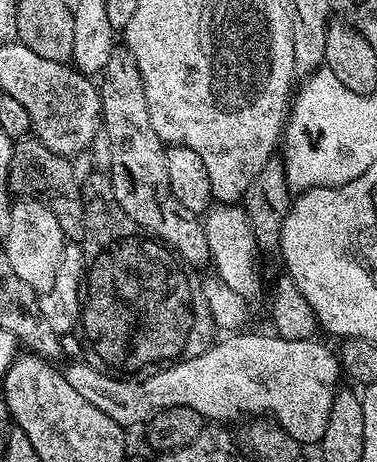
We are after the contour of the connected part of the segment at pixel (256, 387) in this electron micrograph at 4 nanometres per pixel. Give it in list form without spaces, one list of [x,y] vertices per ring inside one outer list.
[[[249,332],[246,336],[241,334],[229,334],[226,340],[218,339],[209,345],[198,356],[186,356],[168,366],[162,367],[154,376],[146,380],[141,378],[118,378],[92,363],[70,363],[69,369],[64,369],[63,375],[71,387],[79,390],[91,406],[103,410],[107,418],[111,418],[116,424],[128,426],[128,424],[144,425],[159,410],[171,406],[187,406],[195,410],[206,421],[233,420],[240,412],[273,412],[272,419],[291,438],[295,438],[302,446],[316,445],[323,438],[327,428],[328,415],[331,414],[332,402],[339,391],[337,379],[342,379],[343,373],[338,357],[325,344],[320,344],[317,338],[307,340],[285,340],[276,334],[270,336],[256,336]]]

